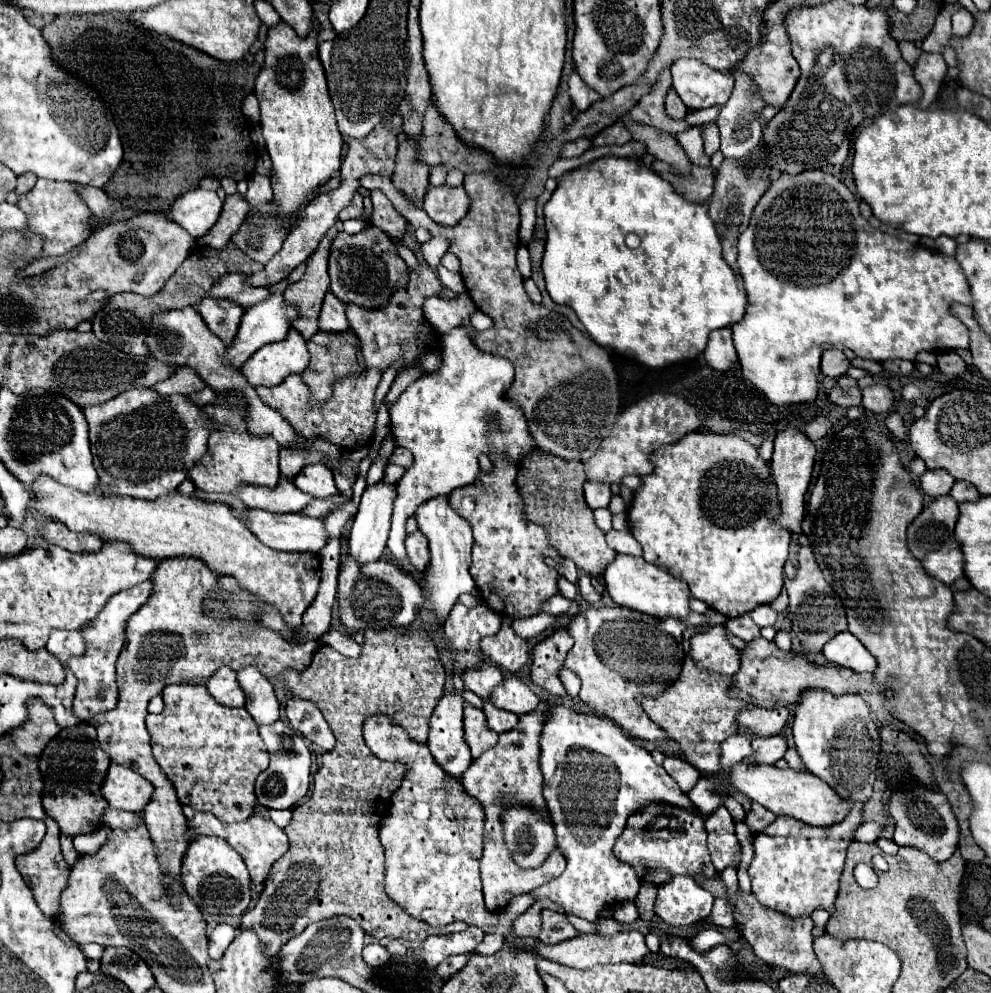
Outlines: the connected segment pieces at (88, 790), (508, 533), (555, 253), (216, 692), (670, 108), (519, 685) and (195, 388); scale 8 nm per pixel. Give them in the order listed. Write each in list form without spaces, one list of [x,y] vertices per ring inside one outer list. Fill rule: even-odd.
[[[82,722],[76,728],[60,730],[58,736],[52,738],[42,750],[38,766],[44,780],[42,806],[46,814],[58,822],[60,832],[70,838],[96,832],[102,826],[102,818],[108,808],[108,802],[102,796],[102,784],[110,766],[110,758],[96,740],[96,728]]]
[[[492,458],[492,472],[484,474],[480,472],[480,480],[476,480],[476,484],[470,484],[468,488],[460,488],[456,492],[452,492],[448,496],[450,506],[456,508],[456,512],[470,524],[472,534],[474,534],[474,546],[472,546],[472,564],[470,564],[470,574],[474,578],[476,588],[480,590],[478,596],[480,600],[494,610],[500,616],[508,616],[508,618],[526,618],[526,616],[534,616],[542,610],[544,602],[558,594],[558,578],[562,576],[556,568],[546,566],[544,564],[544,556],[550,556],[552,560],[560,562],[562,556],[558,554],[556,548],[552,548],[550,538],[546,528],[542,528],[540,524],[534,524],[526,518],[526,510],[524,510],[524,500],[520,498],[518,486],[516,486],[516,476],[518,476],[518,468],[506,460],[506,458]]]
[[[614,156],[600,158],[592,164],[588,164],[588,172],[576,172],[576,176],[568,176],[568,180],[564,180],[564,184],[558,184],[556,192],[544,206],[544,218],[546,218],[546,232],[548,232],[546,252],[544,252],[544,260],[542,260],[542,274],[546,280],[546,290],[556,304],[572,308],[576,312],[578,320],[584,324],[590,338],[604,348],[616,350],[620,354],[632,352],[648,368],[666,368],[666,366],[682,362],[682,360],[694,360],[696,356],[700,356],[704,352],[708,334],[712,330],[728,328],[746,316],[748,296],[744,290],[740,290],[740,286],[736,282],[736,274],[722,258],[722,246],[720,246],[716,228],[714,228],[712,220],[708,218],[706,204],[686,202],[682,196],[678,196],[672,190],[670,182],[662,180],[652,168],[646,168],[644,164],[632,164],[632,160],[628,160],[628,158],[614,158]]]
[[[228,666],[216,670],[212,680],[208,680],[206,688],[208,688],[210,696],[222,706],[228,706],[228,708],[244,706],[244,700],[246,700],[244,692],[236,684],[236,672]]]
[[[668,92],[666,96],[666,114],[672,118],[672,120],[684,120],[686,114],[688,114],[688,108],[684,106],[684,102],[676,96],[676,92]]]
[[[506,678],[500,686],[496,686],[492,704],[516,716],[524,716],[536,710],[536,706],[540,704],[540,698],[518,678]]]
[[[184,366],[184,368],[178,368],[172,378],[156,384],[154,390],[160,394],[184,394],[184,396],[188,396],[192,392],[200,392],[202,388],[206,388],[206,384],[196,374],[196,370]]]

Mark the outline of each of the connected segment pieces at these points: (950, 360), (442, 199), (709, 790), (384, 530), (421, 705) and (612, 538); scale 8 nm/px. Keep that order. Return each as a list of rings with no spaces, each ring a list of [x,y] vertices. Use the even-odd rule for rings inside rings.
[[[944,352],[944,354],[938,354],[938,366],[940,366],[940,370],[949,377],[961,376],[967,370],[964,360],[962,360],[956,352]]]
[[[440,186],[430,188],[424,198],[424,210],[426,214],[440,226],[456,226],[468,212],[468,196],[464,188],[452,188],[452,186]]]
[[[702,776],[702,778],[698,780],[698,784],[688,792],[688,798],[690,798],[692,804],[700,810],[702,816],[712,814],[712,812],[722,804],[722,800],[720,800],[720,794],[722,794],[722,792],[716,792],[714,784],[718,784],[718,780],[714,780],[714,778],[704,778],[704,776]]]
[[[382,482],[364,490],[348,542],[348,554],[358,564],[374,562],[382,556],[390,532],[394,498],[394,486],[386,486]]]
[[[366,630],[358,658],[348,658],[324,644],[316,650],[312,664],[304,672],[286,672],[286,684],[292,694],[316,702],[322,710],[324,720],[336,736],[336,746],[324,752],[322,768],[314,774],[314,790],[308,802],[294,808],[292,822],[284,828],[290,850],[272,864],[256,906],[242,916],[242,926],[258,932],[270,956],[276,956],[310,922],[338,914],[356,918],[374,938],[390,936],[420,942],[430,934],[452,934],[468,928],[464,922],[434,928],[410,916],[388,898],[384,890],[384,848],[378,830],[388,810],[388,800],[404,778],[406,764],[376,758],[366,748],[362,736],[364,720],[384,714],[400,724],[412,740],[426,744],[428,718],[444,692],[444,676],[436,646],[424,632],[398,636],[388,630]]]
[[[610,530],[606,534],[606,542],[610,548],[614,548],[620,554],[632,554],[632,556],[642,556],[642,546],[640,542],[634,540],[634,534],[630,530]]]

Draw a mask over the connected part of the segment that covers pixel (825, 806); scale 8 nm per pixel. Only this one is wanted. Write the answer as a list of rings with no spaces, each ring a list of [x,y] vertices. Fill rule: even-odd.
[[[736,762],[724,774],[724,780],[728,786],[742,792],[750,800],[762,804],[776,816],[792,816],[812,826],[828,826],[840,822],[850,810],[848,804],[842,802],[836,796],[836,792],[832,792],[832,788],[828,788],[828,784],[824,784],[820,778],[812,776],[810,772],[796,772],[792,768],[778,768],[768,764]]]

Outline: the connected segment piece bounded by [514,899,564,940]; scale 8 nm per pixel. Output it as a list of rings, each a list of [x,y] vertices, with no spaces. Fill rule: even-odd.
[[[544,899],[536,901],[530,907],[528,912],[524,912],[524,914],[520,914],[520,916],[516,918],[516,924],[514,924],[514,934],[516,934],[518,938],[528,938],[528,936],[530,936],[530,938],[538,940],[538,934],[540,934],[540,910],[543,909],[550,909],[556,912],[564,913],[564,909],[551,900]],[[548,904],[554,904],[554,906],[556,906],[556,910],[554,910],[554,908],[548,908]]]

